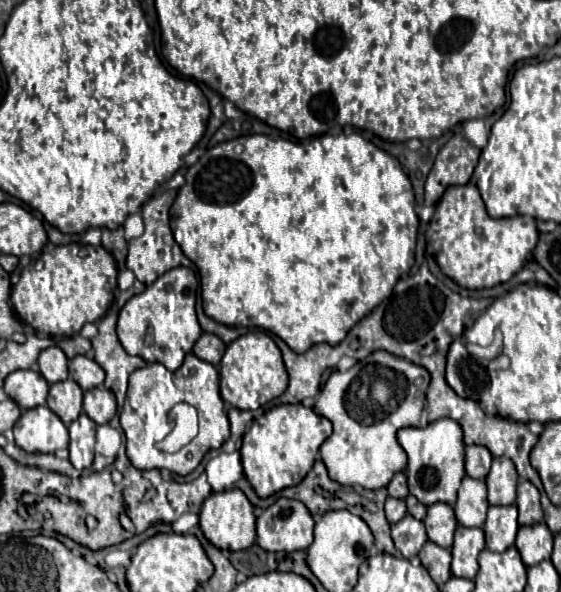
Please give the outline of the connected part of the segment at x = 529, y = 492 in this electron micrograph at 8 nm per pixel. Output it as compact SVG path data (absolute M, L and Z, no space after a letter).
M520 480L520 484L518 484L516 506L518 506L518 522L520 524L536 524L536 522L544 520L544 514L540 508L540 492L528 480Z

